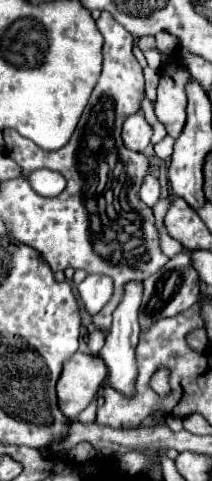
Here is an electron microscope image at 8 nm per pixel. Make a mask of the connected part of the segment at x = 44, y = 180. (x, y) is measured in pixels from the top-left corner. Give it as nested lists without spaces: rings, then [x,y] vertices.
[[[38,169],[34,173],[30,173],[30,185],[36,187],[66,187],[66,179],[50,169]]]

